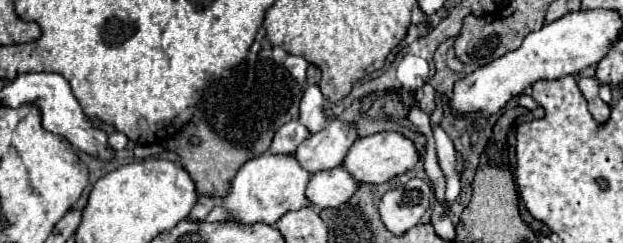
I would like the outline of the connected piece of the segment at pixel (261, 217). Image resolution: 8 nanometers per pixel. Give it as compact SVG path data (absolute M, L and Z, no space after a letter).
M263 152L261 156L247 160L239 168L235 178L231 180L229 192L221 198L221 206L231 212L233 220L239 224L275 224L283 214L309 204L305 196L305 186L309 178L311 174L307 174L299 166L299 162L295 162L295 156Z

